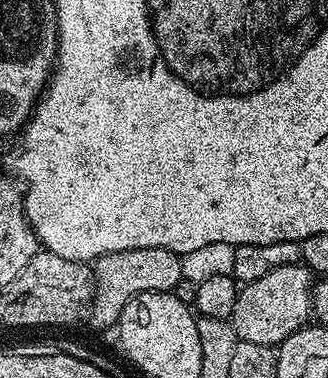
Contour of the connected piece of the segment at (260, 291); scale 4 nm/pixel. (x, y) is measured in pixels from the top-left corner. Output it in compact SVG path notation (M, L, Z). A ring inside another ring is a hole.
M299 263L281 265L281 269L273 269L273 273L257 277L257 281L242 284L237 305L233 305L230 317L233 329L242 342L278 348L285 341L285 337L292 335L312 318L312 290L312 272Z

